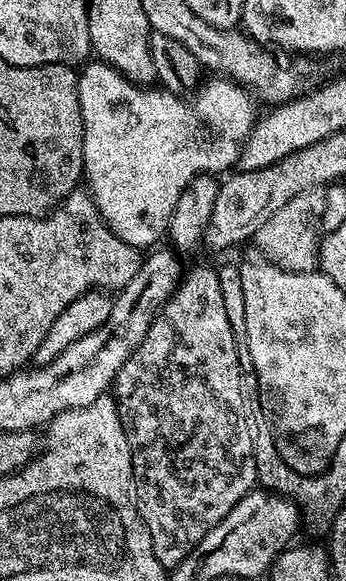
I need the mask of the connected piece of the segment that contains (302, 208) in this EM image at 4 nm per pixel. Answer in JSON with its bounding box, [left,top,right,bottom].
[251,188,325,274]

